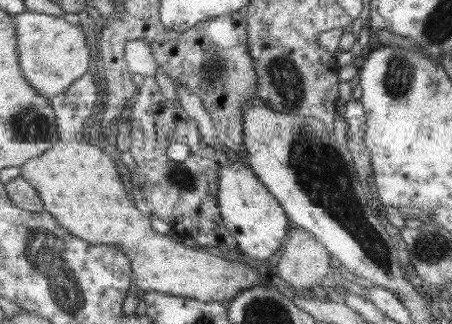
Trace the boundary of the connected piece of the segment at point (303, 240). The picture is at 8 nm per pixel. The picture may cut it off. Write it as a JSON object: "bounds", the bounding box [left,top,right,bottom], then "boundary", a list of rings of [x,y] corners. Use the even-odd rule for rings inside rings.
{"bounds":[276,226,332,295],"boundary":[[[293,226],[288,232],[283,250],[280,252],[282,252],[281,258],[276,267],[277,278],[288,282],[303,295],[309,294],[310,288],[313,288],[313,286],[322,285],[321,280],[330,272],[332,254],[318,239],[318,236],[307,229]]]}

